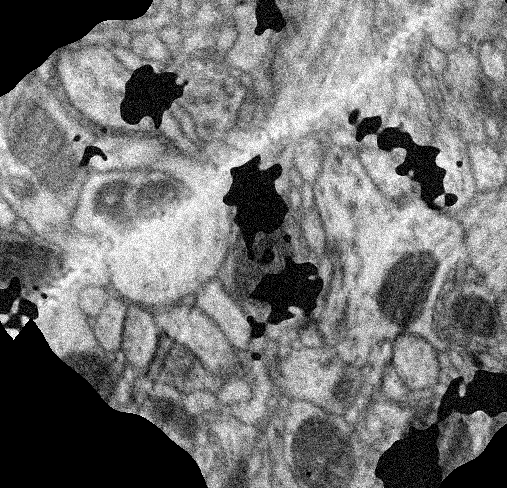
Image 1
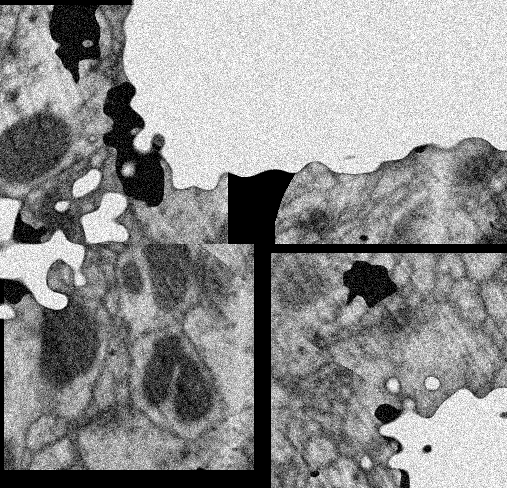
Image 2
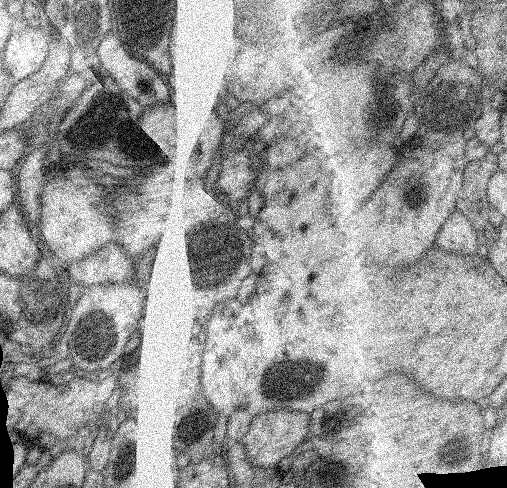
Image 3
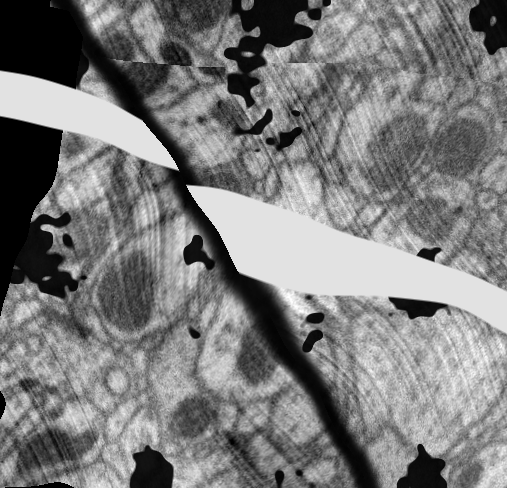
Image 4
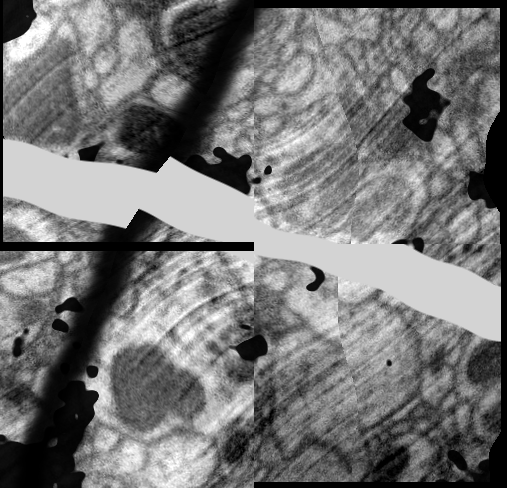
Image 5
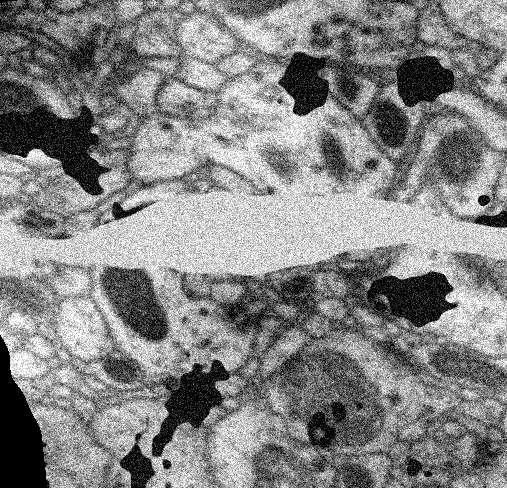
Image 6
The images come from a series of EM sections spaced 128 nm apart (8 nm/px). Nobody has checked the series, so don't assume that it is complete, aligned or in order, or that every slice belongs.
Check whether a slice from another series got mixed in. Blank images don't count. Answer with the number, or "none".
none

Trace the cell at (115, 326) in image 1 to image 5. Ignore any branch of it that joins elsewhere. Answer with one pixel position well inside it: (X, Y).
(13, 234)

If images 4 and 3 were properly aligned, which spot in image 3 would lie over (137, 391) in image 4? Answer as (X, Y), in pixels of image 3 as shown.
(118, 415)

